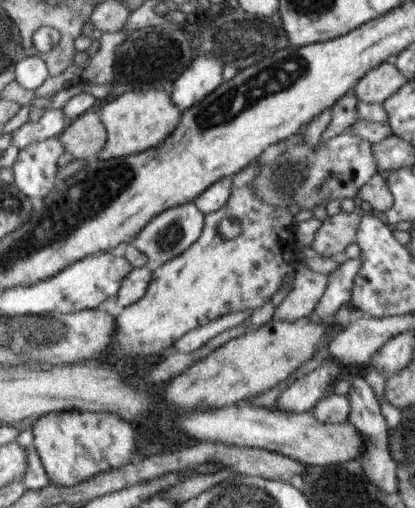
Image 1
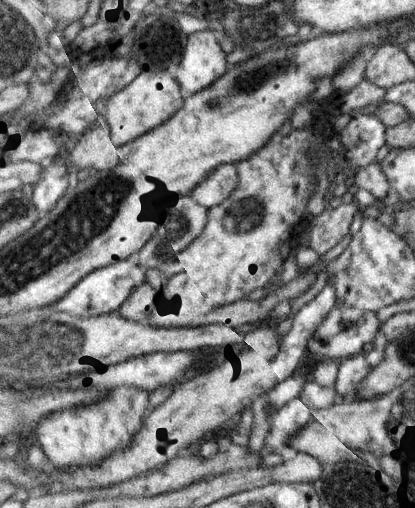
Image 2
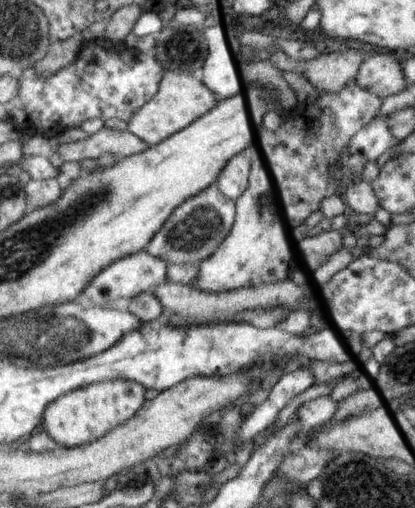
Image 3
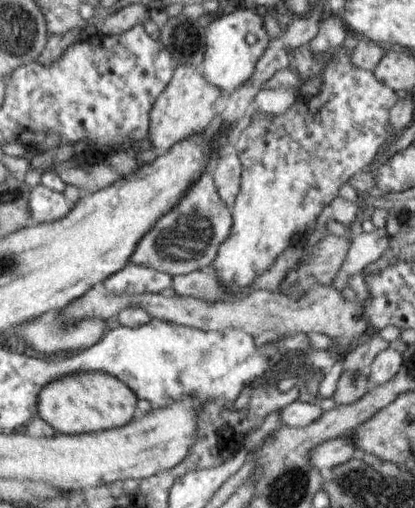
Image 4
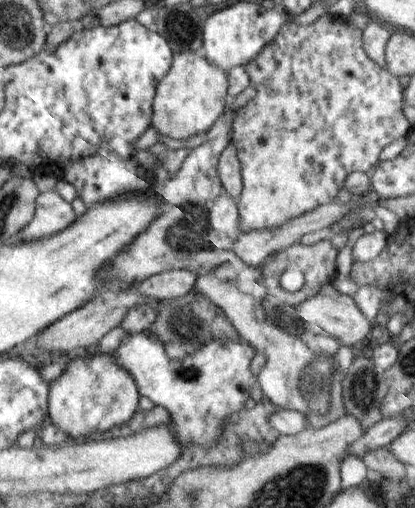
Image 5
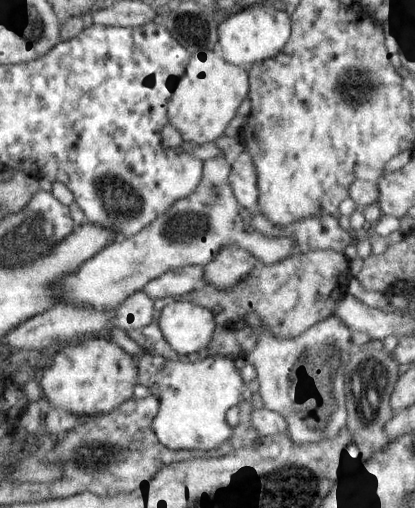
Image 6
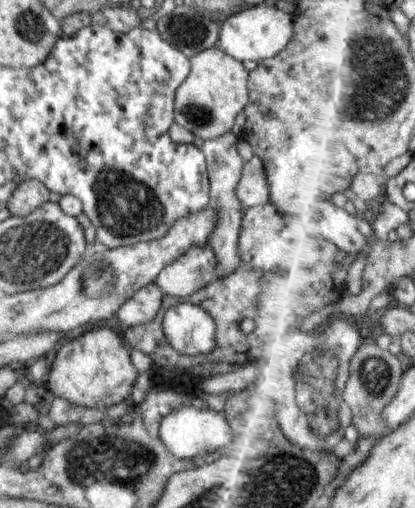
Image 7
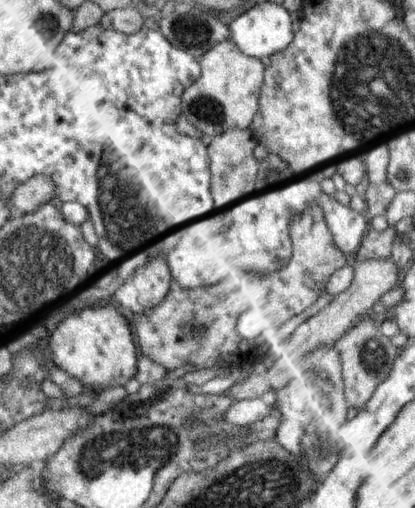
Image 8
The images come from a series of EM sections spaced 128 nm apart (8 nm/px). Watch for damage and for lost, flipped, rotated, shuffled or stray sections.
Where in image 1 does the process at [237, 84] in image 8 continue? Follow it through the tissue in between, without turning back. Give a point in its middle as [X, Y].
[137, 122]

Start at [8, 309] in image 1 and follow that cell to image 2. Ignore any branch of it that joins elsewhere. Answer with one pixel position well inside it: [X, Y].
[105, 291]

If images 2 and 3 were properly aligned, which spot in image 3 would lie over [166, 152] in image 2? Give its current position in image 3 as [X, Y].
[188, 156]

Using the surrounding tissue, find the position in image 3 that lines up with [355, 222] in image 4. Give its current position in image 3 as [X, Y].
[339, 235]

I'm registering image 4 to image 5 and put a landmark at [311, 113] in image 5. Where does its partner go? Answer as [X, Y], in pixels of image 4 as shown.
[314, 118]

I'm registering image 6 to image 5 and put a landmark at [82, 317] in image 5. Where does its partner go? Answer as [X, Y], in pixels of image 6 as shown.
[74, 310]

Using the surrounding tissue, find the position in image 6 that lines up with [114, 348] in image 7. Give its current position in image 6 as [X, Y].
[115, 345]

